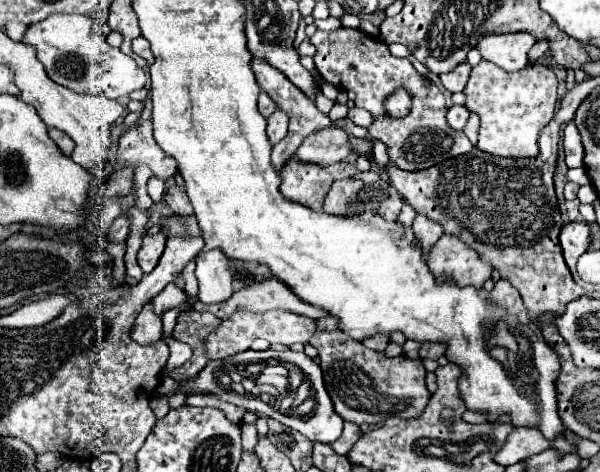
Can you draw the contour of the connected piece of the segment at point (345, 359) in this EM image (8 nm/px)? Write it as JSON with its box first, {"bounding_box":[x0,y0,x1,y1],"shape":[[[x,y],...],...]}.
{"bounding_box":[309,315,431,425],"shape":[[[331,315],[317,319],[317,331],[309,343],[319,351],[327,393],[343,421],[355,425],[379,423],[379,413],[395,415],[399,419],[415,419],[425,409],[431,395],[425,387],[425,367],[421,359],[409,359],[403,355],[389,359],[385,353],[371,351],[363,343],[341,333]]]}

